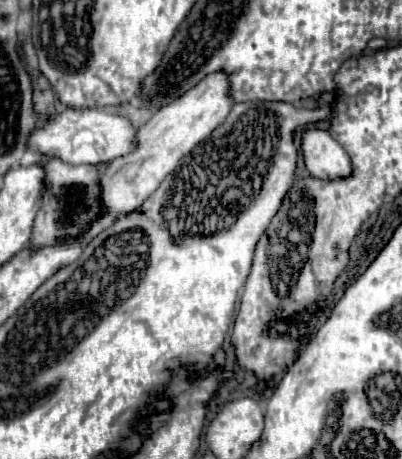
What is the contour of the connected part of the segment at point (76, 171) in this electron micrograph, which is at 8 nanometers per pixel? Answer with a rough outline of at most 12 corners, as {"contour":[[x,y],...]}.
{"contour":[[40,156],[30,250],[80,238],[104,214],[100,168]]}

